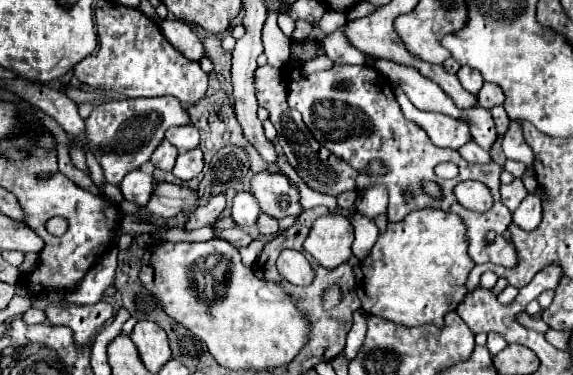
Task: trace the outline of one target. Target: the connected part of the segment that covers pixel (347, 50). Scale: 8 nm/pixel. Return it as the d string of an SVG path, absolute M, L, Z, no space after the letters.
M334 31L326 35L324 49L326 49L326 55L336 65L366 65L366 55L360 53L356 47L352 47L348 39L342 35L342 31Z

